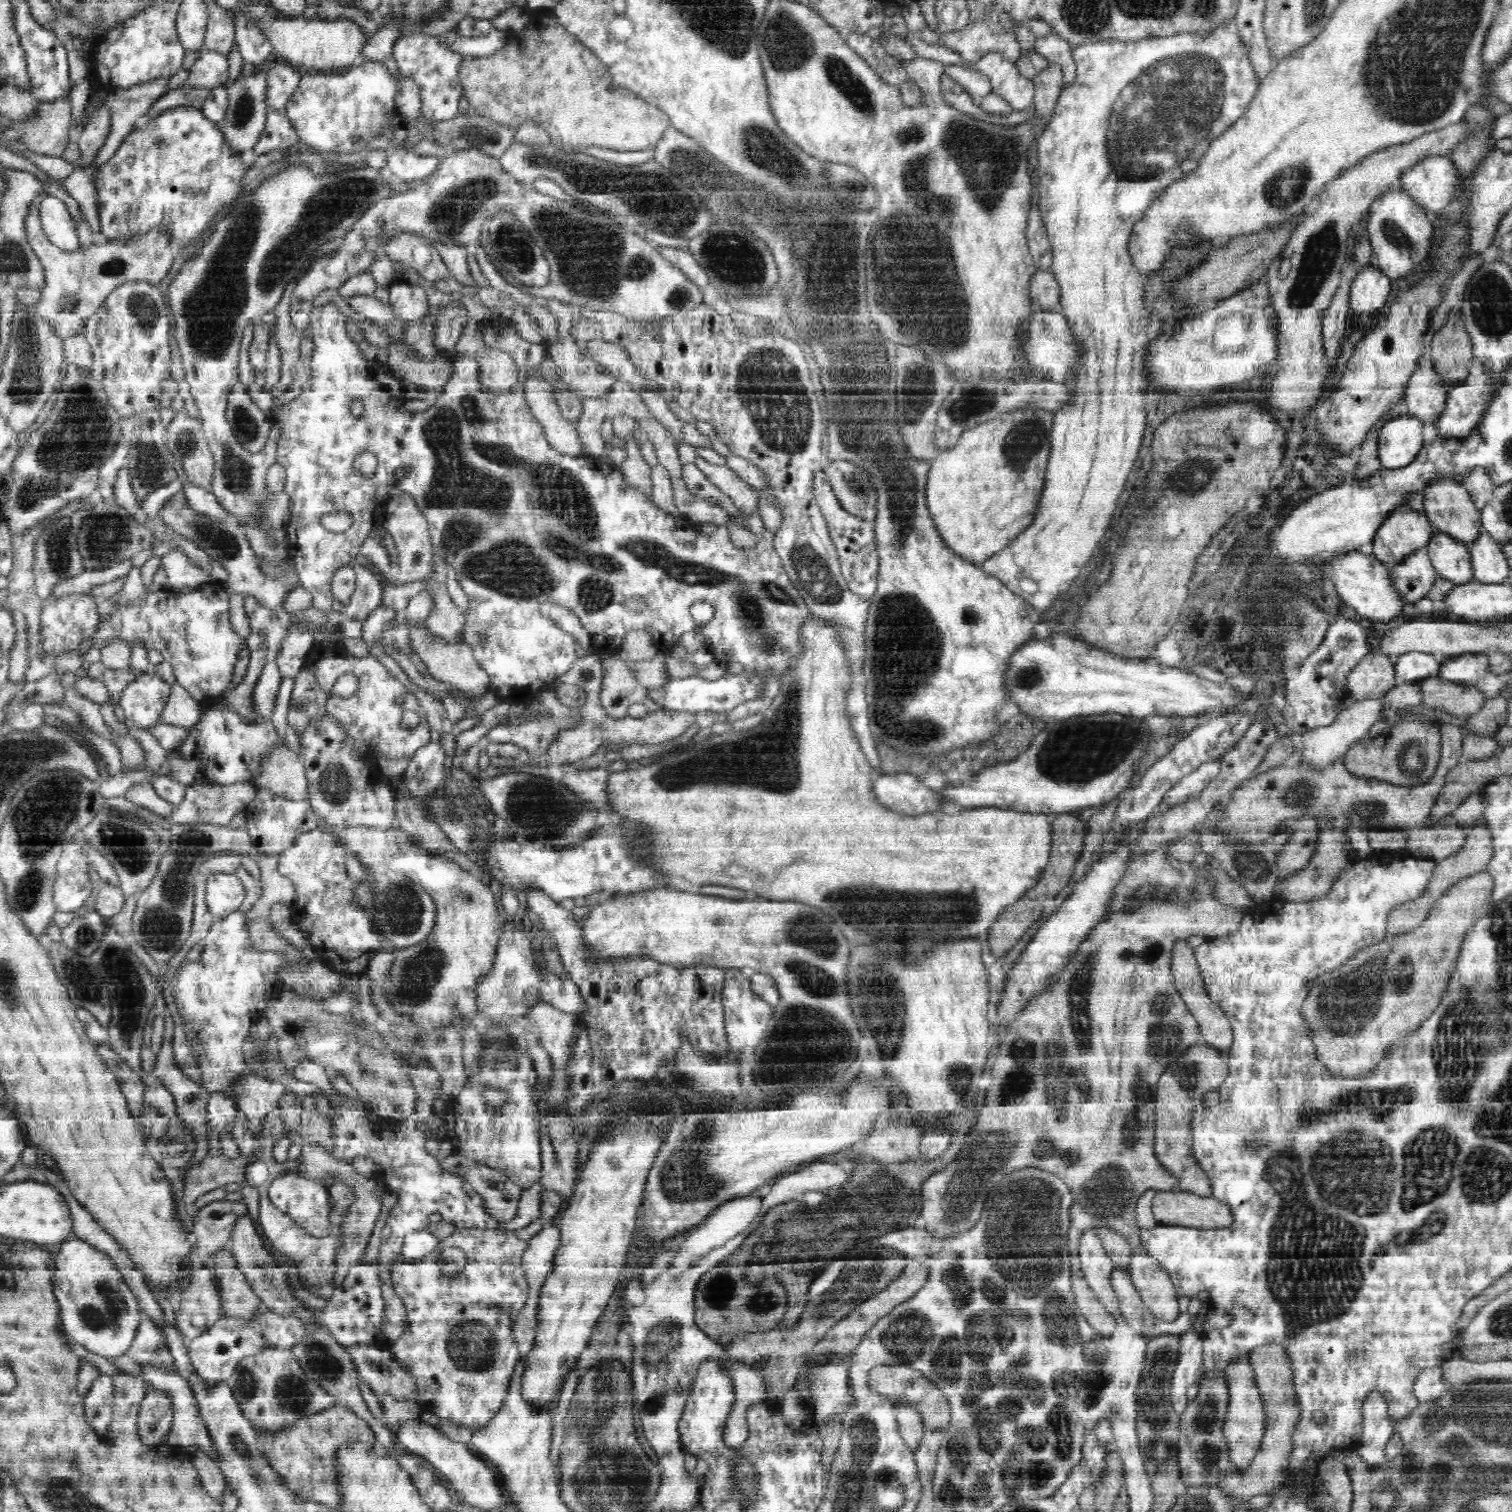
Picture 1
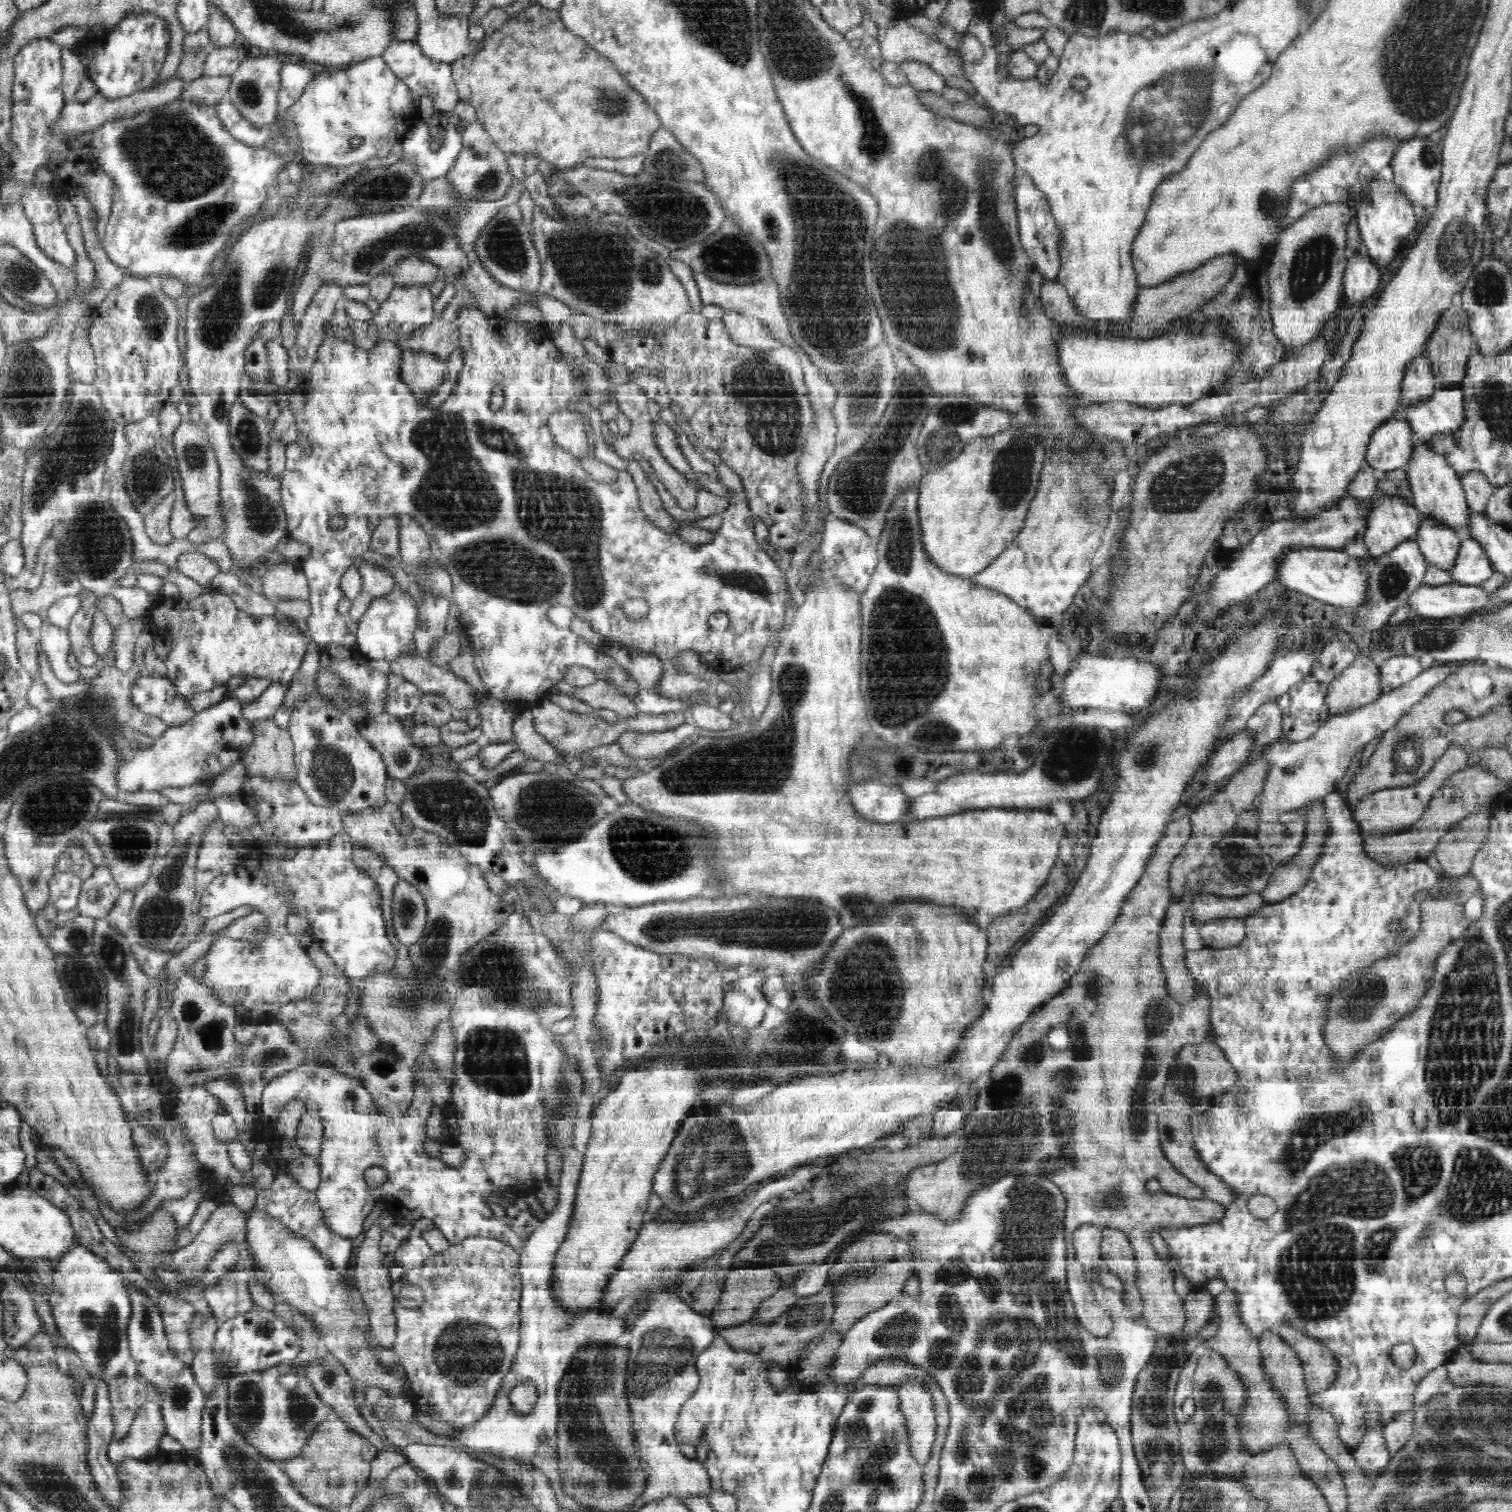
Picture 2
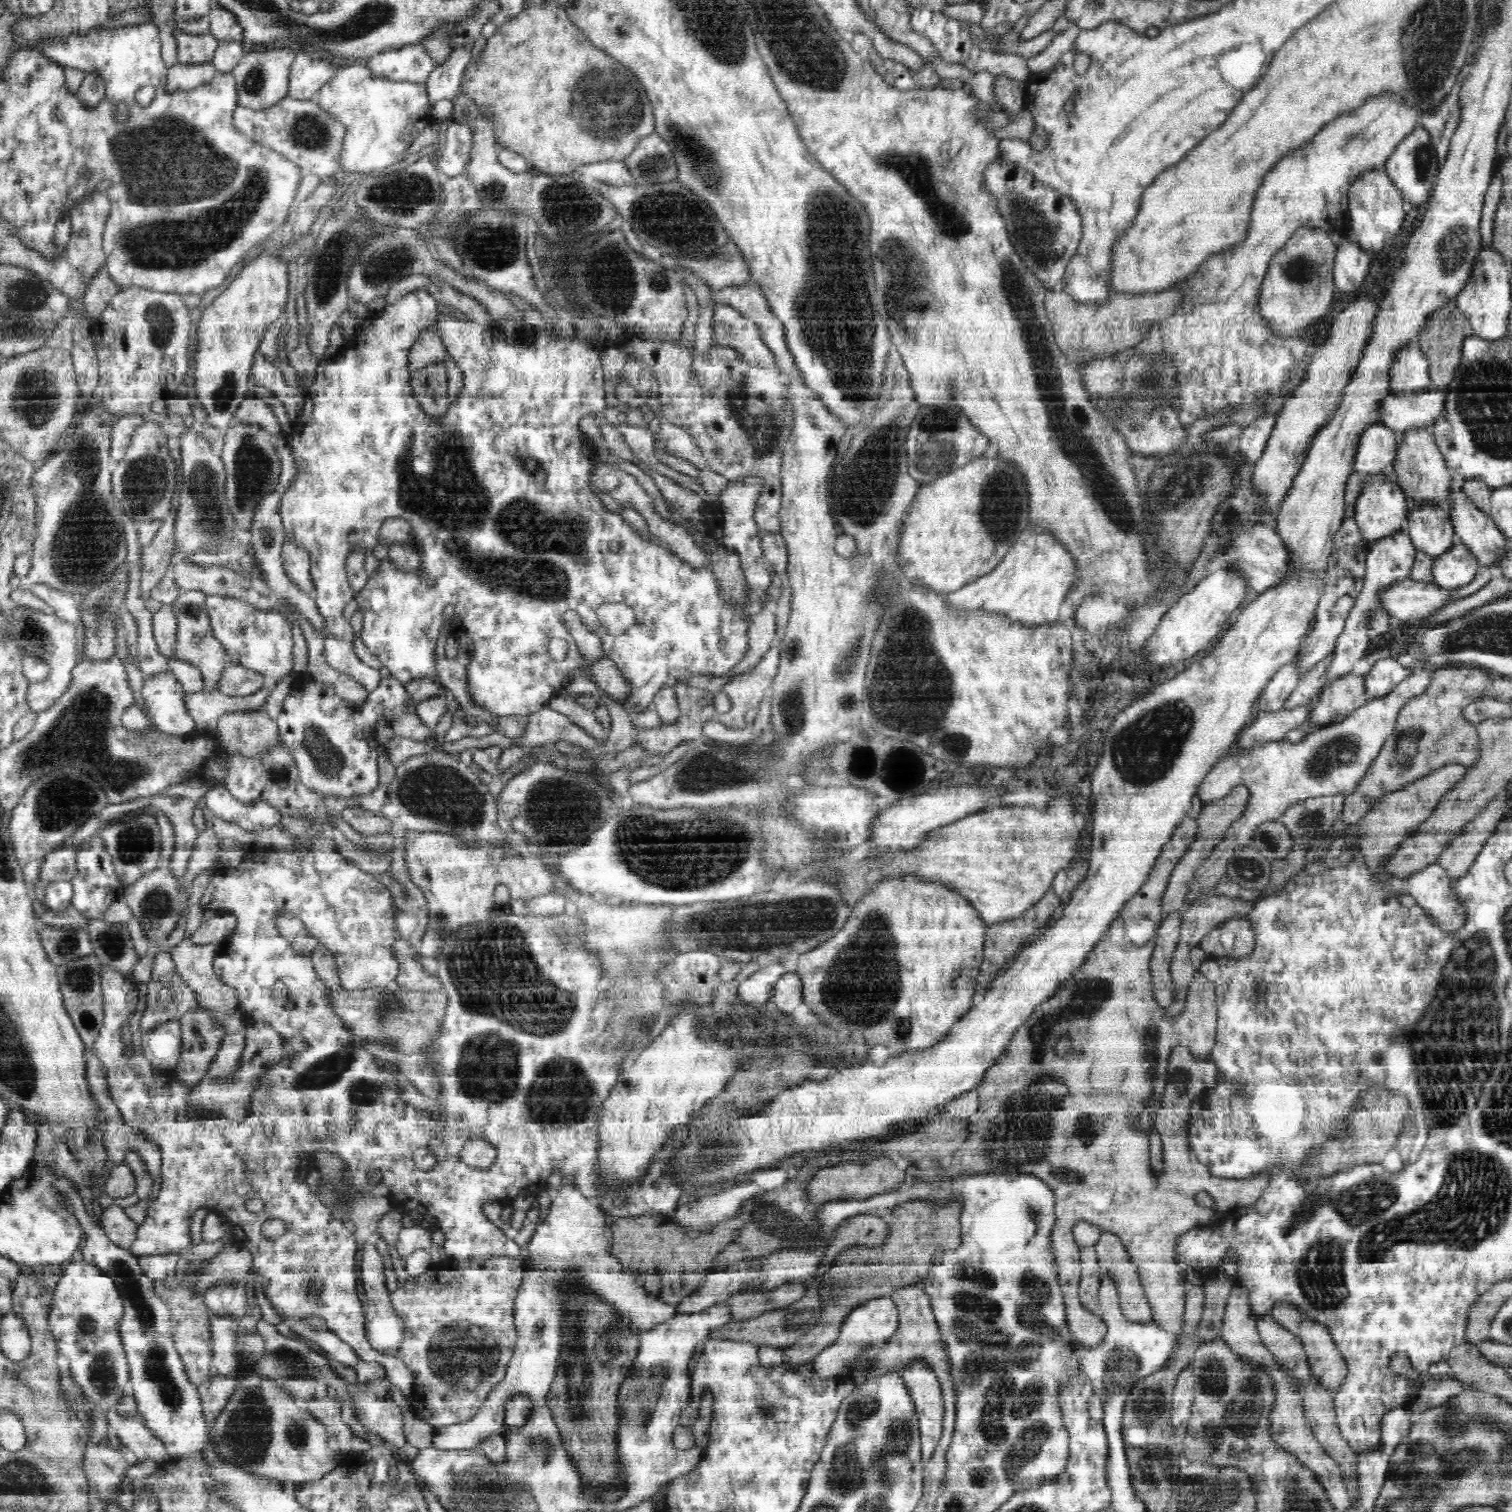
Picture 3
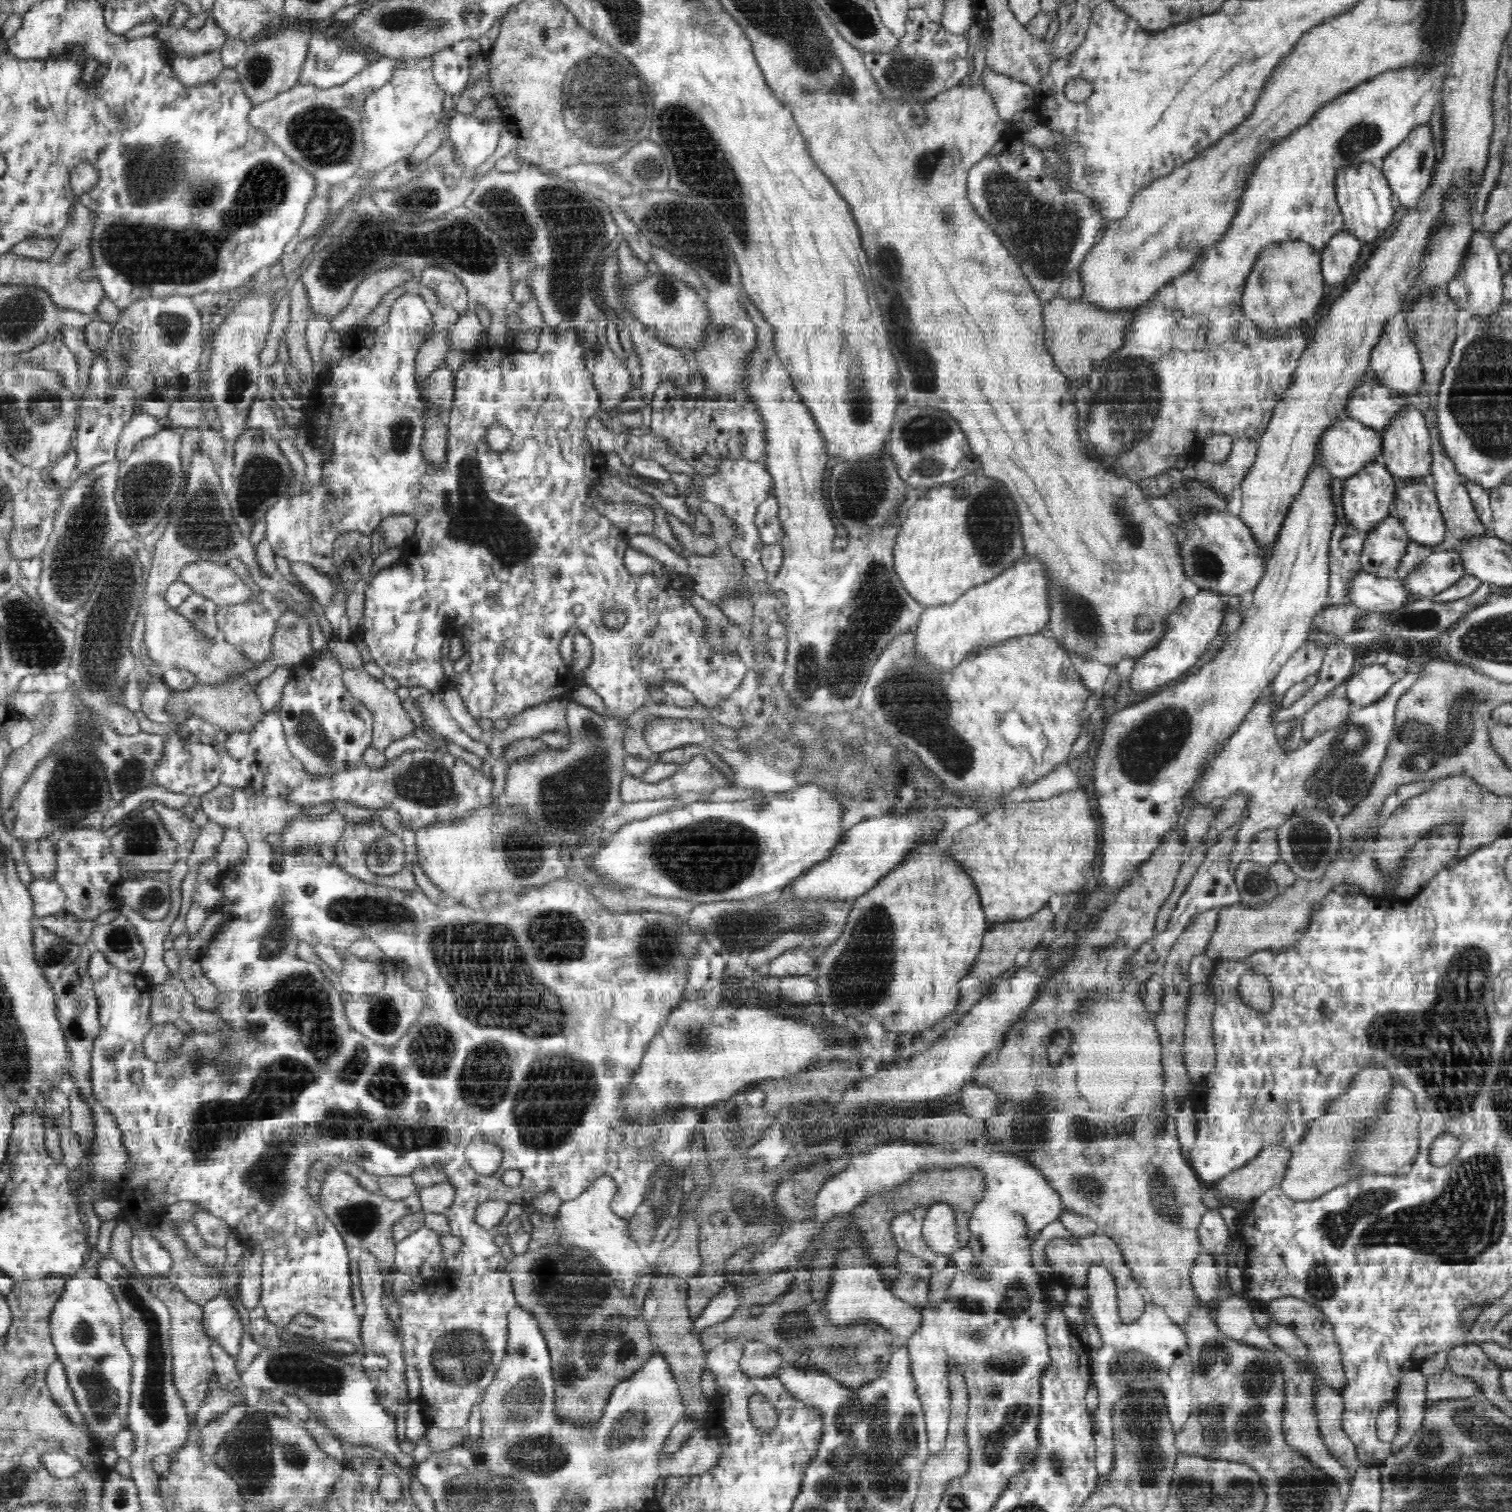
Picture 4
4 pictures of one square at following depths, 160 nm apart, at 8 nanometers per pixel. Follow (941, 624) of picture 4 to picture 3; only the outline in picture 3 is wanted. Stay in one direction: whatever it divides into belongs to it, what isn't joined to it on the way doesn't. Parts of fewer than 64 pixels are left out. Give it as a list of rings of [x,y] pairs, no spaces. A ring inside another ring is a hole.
[[[1030,526],[1020,534],[1016,544],[1004,559],[985,574],[953,593],[947,594],[947,604],[953,610],[984,608],[987,612],[1000,612],[1018,620],[1020,624],[1042,625],[1058,620],[1060,606],[1070,586],[1076,582],[1076,566],[1072,554],[1049,532]]]

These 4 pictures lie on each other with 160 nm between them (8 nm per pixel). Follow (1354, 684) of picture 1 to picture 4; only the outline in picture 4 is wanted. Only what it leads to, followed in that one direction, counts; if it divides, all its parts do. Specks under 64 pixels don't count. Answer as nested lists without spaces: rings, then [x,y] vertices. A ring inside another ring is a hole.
[[[1328,695],[1301,718],[1304,740],[1312,740],[1347,720],[1350,710],[1355,707],[1347,697]]]

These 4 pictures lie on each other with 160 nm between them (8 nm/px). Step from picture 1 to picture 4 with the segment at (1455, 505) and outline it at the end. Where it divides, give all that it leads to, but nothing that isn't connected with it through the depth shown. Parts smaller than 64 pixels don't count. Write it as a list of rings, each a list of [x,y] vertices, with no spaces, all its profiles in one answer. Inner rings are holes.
[[[1408,407],[1406,411],[1400,411],[1395,418],[1395,422],[1381,433],[1384,440],[1381,455],[1385,468],[1396,479],[1404,479],[1405,483],[1423,479],[1427,474],[1431,474],[1432,470],[1430,426],[1419,407]]]

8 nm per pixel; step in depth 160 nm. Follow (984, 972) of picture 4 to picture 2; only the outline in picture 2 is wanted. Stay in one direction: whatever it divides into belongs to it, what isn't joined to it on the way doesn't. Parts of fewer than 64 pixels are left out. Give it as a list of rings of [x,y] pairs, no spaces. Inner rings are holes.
[[[1056,858],[1056,864],[1050,872],[1050,878],[1046,882],[1046,886],[1032,898],[1026,905],[1021,908],[1012,910],[1008,915],[1000,916],[999,919],[994,920],[986,930],[988,936],[987,946],[987,962],[990,964],[1002,967],[1005,963],[1006,956],[1012,946],[1016,946],[1022,936],[1034,931],[1034,929],[1049,915],[1049,910],[1060,900],[1060,896],[1064,896],[1066,892],[1066,885],[1068,884],[1068,877],[1066,868],[1068,862],[1064,863],[1059,858]]]

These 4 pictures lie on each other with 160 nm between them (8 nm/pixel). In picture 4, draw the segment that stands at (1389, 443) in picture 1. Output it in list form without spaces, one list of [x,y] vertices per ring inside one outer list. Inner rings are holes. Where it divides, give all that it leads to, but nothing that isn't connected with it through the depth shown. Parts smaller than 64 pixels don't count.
[[[1341,417],[1328,428],[1320,441],[1317,461],[1323,462],[1332,476],[1347,479],[1349,476],[1356,475],[1358,471],[1363,471],[1369,464],[1376,463],[1377,456],[1382,454],[1383,442],[1382,436],[1367,425]]]

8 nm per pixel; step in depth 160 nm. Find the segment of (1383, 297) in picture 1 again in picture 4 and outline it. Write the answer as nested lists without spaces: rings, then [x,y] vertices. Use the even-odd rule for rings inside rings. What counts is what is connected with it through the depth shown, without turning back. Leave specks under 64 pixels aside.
[[[1338,231],[1321,250],[1321,273],[1324,282],[1344,282],[1353,274],[1354,262],[1360,256],[1360,242],[1356,236]]]

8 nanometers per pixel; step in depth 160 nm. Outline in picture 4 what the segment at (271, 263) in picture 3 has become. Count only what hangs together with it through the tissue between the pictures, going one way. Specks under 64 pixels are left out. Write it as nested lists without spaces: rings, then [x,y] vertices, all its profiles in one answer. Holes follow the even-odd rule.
[[[250,294],[242,300],[232,314],[228,314],[226,322],[216,332],[216,342],[212,344],[212,360],[210,360],[210,394],[214,396],[214,408],[222,422],[224,439],[237,444],[237,438],[247,430],[248,412],[258,394],[258,376],[264,368],[259,360],[269,333],[273,319],[272,298],[264,294]]]

